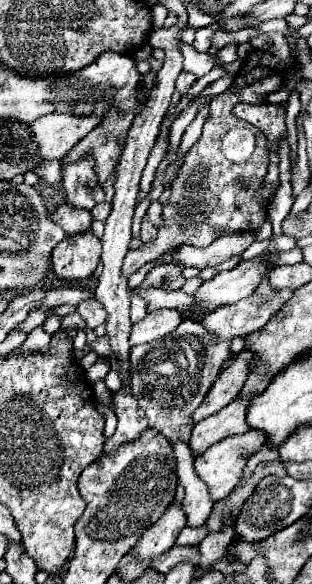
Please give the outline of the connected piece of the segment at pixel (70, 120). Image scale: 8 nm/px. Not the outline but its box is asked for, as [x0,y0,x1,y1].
[30,113,102,159]

